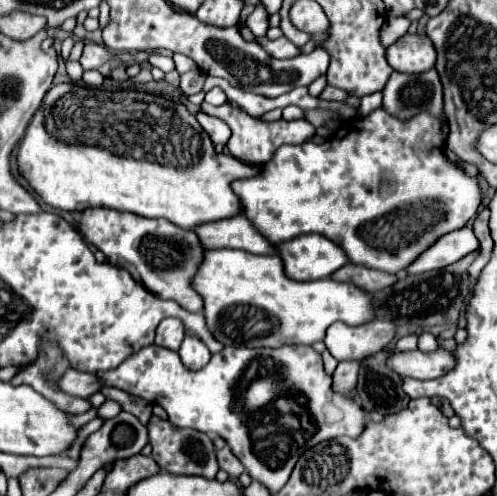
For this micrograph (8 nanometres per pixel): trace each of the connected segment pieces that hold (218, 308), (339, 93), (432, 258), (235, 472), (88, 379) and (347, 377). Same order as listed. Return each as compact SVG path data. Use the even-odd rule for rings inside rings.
M231 248L205 250L191 286L203 298L203 316L209 332L223 346L311 346L313 342L323 340L325 330L337 320L349 326L373 320L373 314L369 314L369 294L353 284L335 282L331 278L313 282L285 278L283 264L275 254L255 256Z
M327 86L327 88L321 92L321 96L319 96L319 98L323 98L323 100L337 100L337 102L345 102L345 100L349 98L349 94L347 94L347 92L343 92L343 90L339 90L339 88Z
M463 226L459 230L453 230L445 236L441 236L437 242L433 242L423 254L419 254L407 268L407 274L421 274L421 272L429 272L429 270L437 270L437 268L445 268L457 260L461 260L463 256L467 256L469 252L475 252L479 246L473 228L471 226Z
M227 446L217 450L217 460L219 460L219 468L225 470L229 474L229 478L233 478L233 480L237 480L245 472L243 464L235 458L235 454Z
M67 368L59 378L59 390L71 396L79 396L79 398L89 398L91 394L99 392L101 386L103 384L95 378L95 374L77 372L73 368Z
M355 360L339 362L339 366L337 366L335 374L333 374L333 388L335 388L339 394L347 396L349 390L355 388L355 384L357 384L357 372L359 372L359 368L361 368L361 362L363 362L363 360L357 360L357 362L355 362Z

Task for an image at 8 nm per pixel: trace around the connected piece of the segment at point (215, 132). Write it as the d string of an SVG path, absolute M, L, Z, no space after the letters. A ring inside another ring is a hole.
M203 112L197 114L197 122L199 122L201 128L209 134L209 138L213 140L215 146L217 146L217 144L227 144L229 136L231 136L231 130L229 130L229 126L227 126L225 122L221 122L221 120L213 118L213 116L207 116L207 114L203 114Z

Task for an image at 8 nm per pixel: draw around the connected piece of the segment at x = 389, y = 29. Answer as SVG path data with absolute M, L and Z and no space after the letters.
M387 18L385 24L381 26L381 44L383 46L391 46L397 38L401 38L403 34L407 34L409 28L409 20L407 18Z

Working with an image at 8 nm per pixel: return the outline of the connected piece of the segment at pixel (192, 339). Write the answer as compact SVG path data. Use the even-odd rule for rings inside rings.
M189 334L189 336L185 336L185 342L179 348L179 356L187 370L201 370L209 362L211 352L197 336Z

